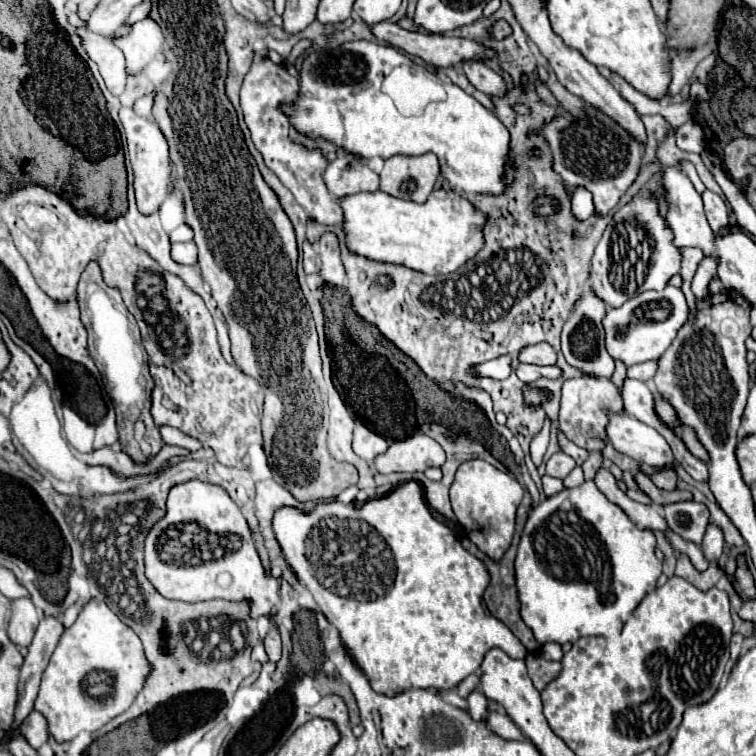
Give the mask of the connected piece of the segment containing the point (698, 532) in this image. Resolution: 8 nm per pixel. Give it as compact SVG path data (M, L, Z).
M679 501L663 507L667 525L687 541L701 545L709 525L709 509L699 501Z

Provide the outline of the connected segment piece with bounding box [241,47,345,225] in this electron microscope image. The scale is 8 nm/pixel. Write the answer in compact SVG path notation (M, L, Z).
M261 47L255 51L253 63L249 73L245 75L243 87L241 87L241 107L245 115L245 123L251 131L251 139L257 147L257 151L263 155L265 165L281 179L281 183L295 195L297 203L305 207L305 211L317 219L323 225L343 225L345 215L337 199L329 195L323 171L329 165L321 149L309 149L301 143L295 143L289 139L289 117L281 111L281 105L291 105L297 101L299 95L299 81L297 77L291 77L283 65L275 65L267 57L267 47Z

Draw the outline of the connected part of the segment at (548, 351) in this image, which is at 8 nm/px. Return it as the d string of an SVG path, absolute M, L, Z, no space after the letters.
M537 343L529 345L519 353L521 363L533 363L533 365L555 365L557 353L549 343Z

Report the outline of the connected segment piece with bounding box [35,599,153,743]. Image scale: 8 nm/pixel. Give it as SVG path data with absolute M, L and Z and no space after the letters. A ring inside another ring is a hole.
M91 599L77 621L65 629L61 641L51 655L49 667L41 677L41 689L35 701L35 709L49 721L49 733L59 741L71 741L81 731L95 733L113 717L131 707L137 693L145 687L153 665L147 661L139 637L107 607L105 601ZM89 671L111 671L113 689L111 695L97 699L87 693L85 677Z

